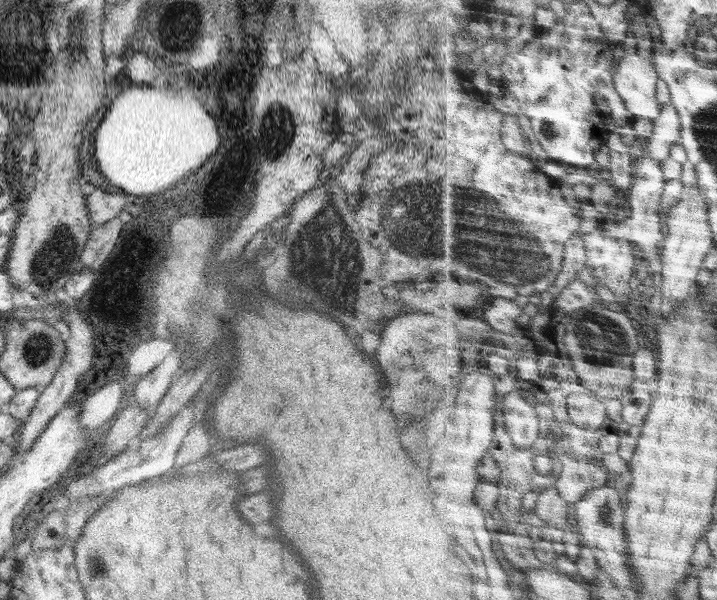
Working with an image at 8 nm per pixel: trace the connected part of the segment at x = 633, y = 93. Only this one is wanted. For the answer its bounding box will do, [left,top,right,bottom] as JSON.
[615,53,663,119]

